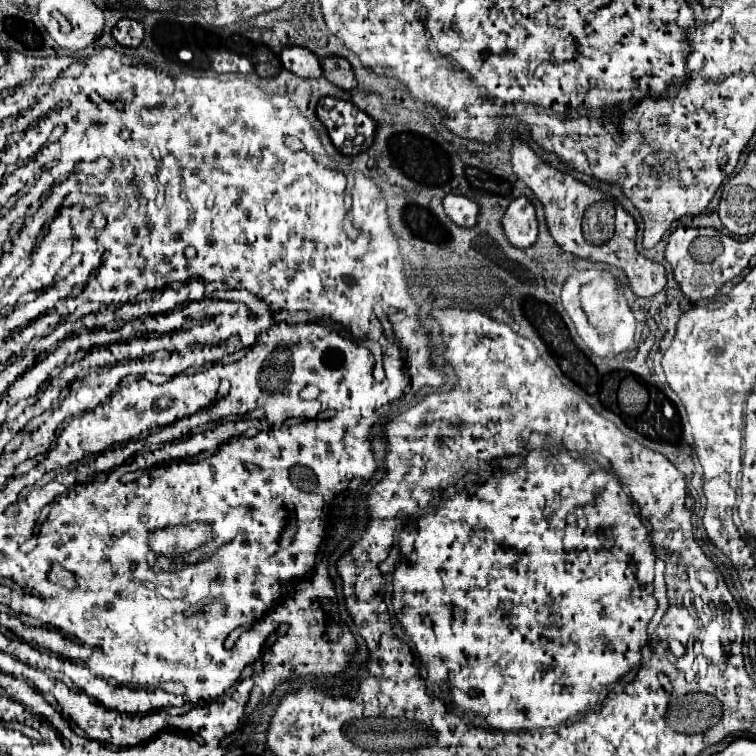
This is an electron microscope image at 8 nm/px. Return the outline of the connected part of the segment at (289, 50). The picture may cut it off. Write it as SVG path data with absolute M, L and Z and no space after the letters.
M297 45L283 47L281 63L287 71L291 71L293 75L303 77L303 79L311 79L311 77L315 79L315 77L323 75L319 57L313 51L305 49L305 47L297 47Z

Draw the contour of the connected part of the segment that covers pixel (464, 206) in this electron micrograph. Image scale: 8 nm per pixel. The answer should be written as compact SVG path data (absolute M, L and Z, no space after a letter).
M447 195L445 207L447 207L447 215L451 215L451 219L455 223L459 223L459 227L475 227L477 225L481 209L473 199L469 199L465 195Z

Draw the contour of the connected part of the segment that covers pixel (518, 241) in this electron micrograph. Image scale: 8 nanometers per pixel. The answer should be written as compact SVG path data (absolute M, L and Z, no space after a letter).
M517 197L503 215L503 229L509 239L519 249L531 247L537 241L539 223L535 215L535 207L527 197Z

